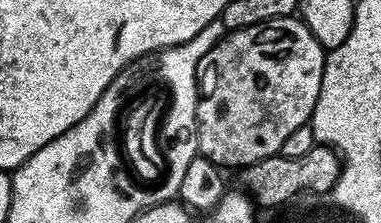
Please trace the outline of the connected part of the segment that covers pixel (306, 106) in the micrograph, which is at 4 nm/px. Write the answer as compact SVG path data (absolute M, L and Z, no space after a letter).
M299 18L271 19L258 25L228 31L212 49L210 62L216 70L216 80L208 92L199 96L196 104L196 138L198 151L221 168L243 169L260 159L279 155L282 141L311 120L312 110L318 101L324 72L325 48L310 33Z

